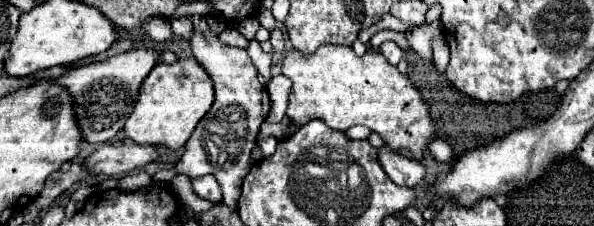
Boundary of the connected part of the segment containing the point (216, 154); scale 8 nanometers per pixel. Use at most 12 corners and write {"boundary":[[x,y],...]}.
{"boundary":[[194,16],[194,58],[214,84],[176,168],[214,174],[236,210],[252,146],[270,112],[242,48],[220,44]]}

